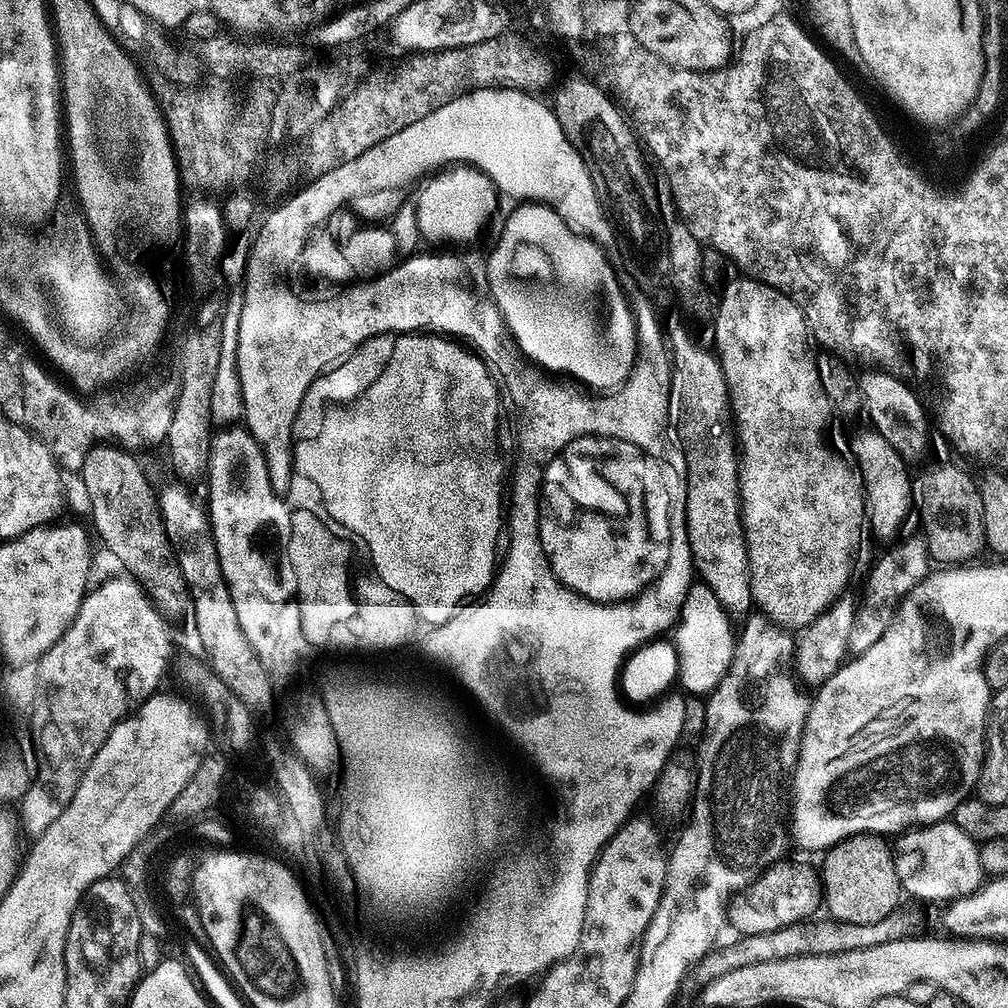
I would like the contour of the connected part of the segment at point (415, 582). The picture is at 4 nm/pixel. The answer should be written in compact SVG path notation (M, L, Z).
M455 339L449 344L433 340L400 341L396 353L393 353L392 364L388 366L380 382L374 386L374 392L370 392L356 406L344 409L336 417L329 417L327 428L317 440L294 444L292 477L286 493L287 503L290 508L304 508L304 512L312 512L312 516L316 516L316 504L324 500L324 504L328 504L328 512L332 512L332 516L336 516L336 520L340 520L344 528L352 528L352 532L356 532L360 540L368 540L376 568L379 568L380 575L387 580L387 584L400 584L400 588L404 588L404 592L408 592L408 596L412 596L418 606L425 603L427 596L440 598L438 606L445 613L466 594L472 598L479 597L492 587L498 571L496 543L500 540L500 511L503 508L505 511L506 508L506 485L500 479L500 464L497 463L497 453L493 447L493 424L498 421L497 413L501 410L501 401L501 389L498 387L496 376L483 359L463 343Z

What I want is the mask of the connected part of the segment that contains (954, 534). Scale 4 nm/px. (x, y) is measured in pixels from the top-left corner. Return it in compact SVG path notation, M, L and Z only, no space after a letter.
M932 464L912 476L912 503L924 523L922 535L931 559L940 566L964 566L985 551L984 515L977 481L956 464Z

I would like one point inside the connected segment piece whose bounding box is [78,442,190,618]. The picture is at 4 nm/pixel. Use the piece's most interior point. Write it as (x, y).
(128, 523)

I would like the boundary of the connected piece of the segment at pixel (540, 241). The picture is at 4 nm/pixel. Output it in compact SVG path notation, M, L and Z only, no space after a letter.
M524 202L516 206L516 210L507 218L502 234L499 233L497 242L488 256L486 265L489 294L499 307L507 326L516 340L520 351L529 361L539 369L550 372L566 374L598 392L610 392L620 387L628 378L636 361L637 325L633 309L629 304L627 295L622 288L617 271L614 272L609 260L606 258L605 249L589 240L588 237L578 235L565 220L551 207L535 202Z

